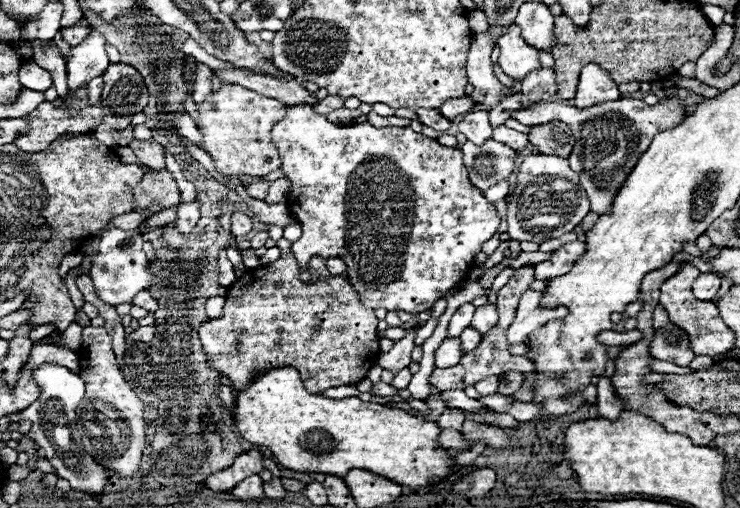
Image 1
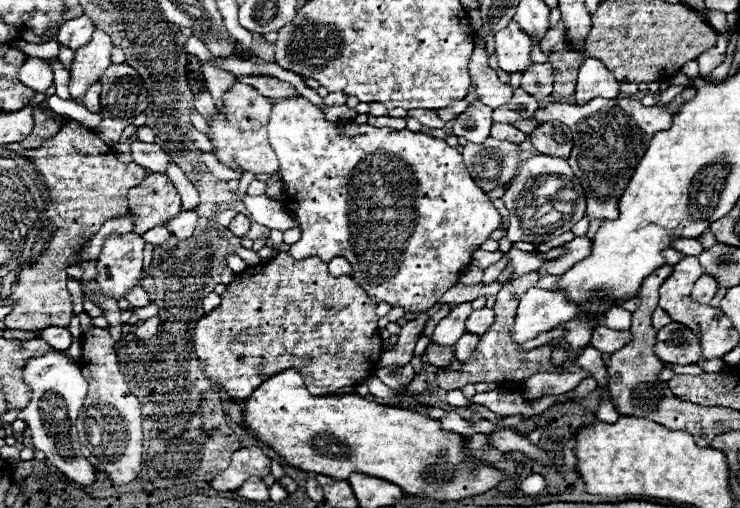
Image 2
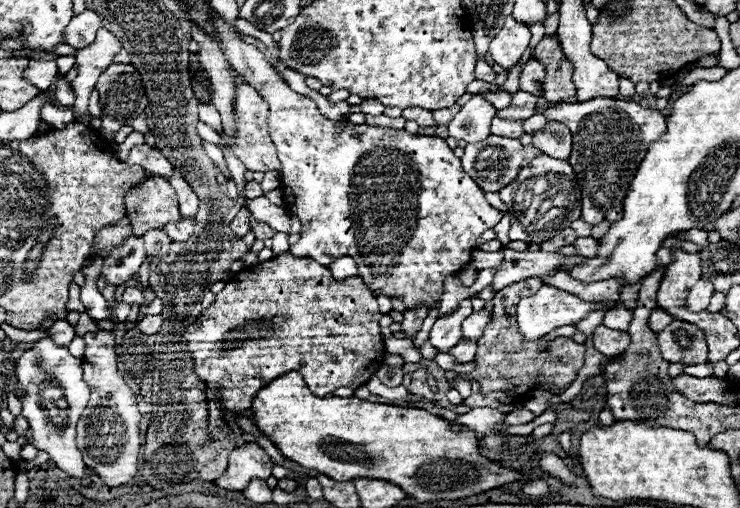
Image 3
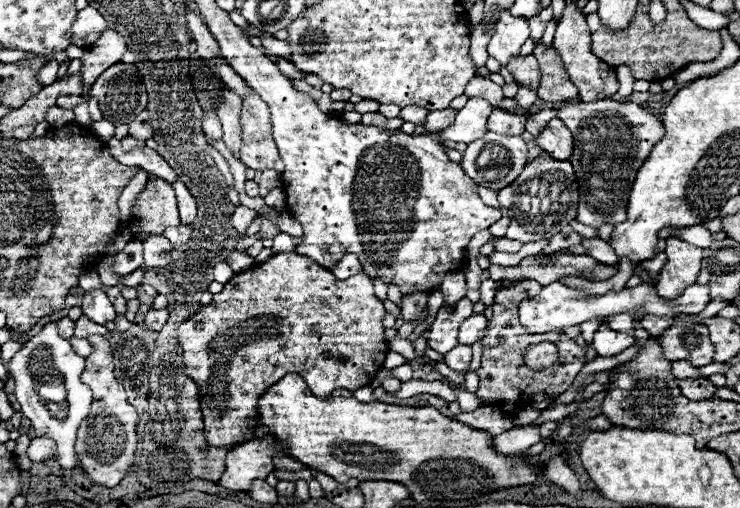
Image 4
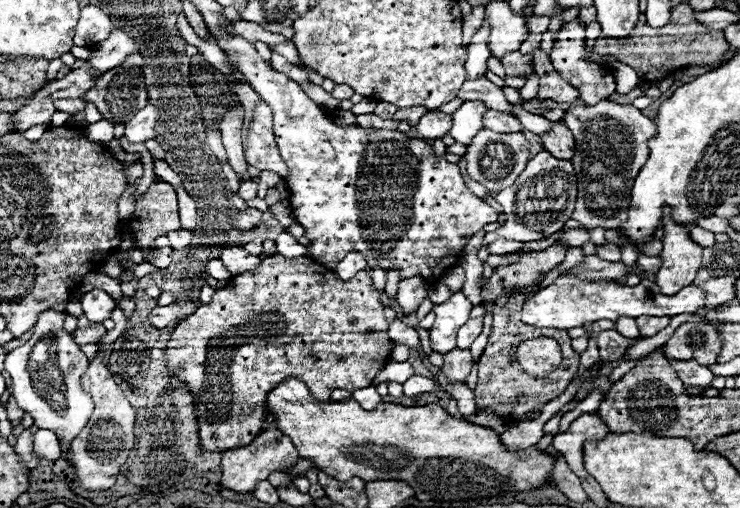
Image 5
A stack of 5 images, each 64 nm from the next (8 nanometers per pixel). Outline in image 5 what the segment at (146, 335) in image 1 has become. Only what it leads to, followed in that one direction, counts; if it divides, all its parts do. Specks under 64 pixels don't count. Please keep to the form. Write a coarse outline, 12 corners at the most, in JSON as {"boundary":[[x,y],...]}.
{"boundary":[[194,302],[156,306],[150,322],[164,328],[196,312]]}

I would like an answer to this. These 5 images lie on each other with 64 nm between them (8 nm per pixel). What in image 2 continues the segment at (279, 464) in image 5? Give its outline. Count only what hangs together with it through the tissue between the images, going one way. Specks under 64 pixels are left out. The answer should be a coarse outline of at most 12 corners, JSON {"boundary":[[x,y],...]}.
{"boundary":[[258,448],[232,454],[210,484],[238,490],[250,476],[268,476],[270,458]]}

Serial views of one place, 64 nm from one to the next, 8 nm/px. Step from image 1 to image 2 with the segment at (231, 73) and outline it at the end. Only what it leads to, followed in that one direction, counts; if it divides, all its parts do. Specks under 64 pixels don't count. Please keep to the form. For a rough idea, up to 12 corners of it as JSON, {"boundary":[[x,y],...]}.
{"boundary":[[240,76],[242,84],[266,98],[298,94],[290,84],[270,76]]}

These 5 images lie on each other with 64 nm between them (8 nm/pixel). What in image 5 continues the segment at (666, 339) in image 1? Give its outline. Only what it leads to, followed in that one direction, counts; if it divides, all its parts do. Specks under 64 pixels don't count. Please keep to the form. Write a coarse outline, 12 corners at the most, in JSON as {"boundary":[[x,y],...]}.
{"boundary":[[686,322],[666,342],[666,358],[718,362],[712,324]]}

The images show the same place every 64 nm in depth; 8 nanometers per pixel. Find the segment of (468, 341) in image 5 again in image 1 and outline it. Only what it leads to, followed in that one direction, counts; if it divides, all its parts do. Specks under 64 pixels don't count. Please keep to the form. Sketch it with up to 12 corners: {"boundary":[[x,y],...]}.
{"boundary":[[496,306],[476,308],[470,328],[486,334],[498,322]]}

